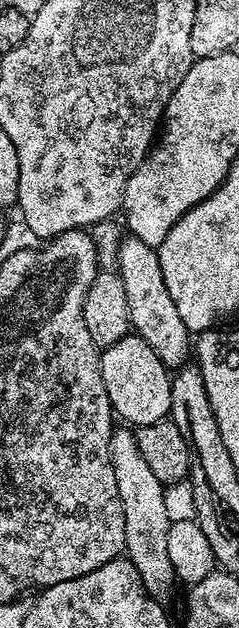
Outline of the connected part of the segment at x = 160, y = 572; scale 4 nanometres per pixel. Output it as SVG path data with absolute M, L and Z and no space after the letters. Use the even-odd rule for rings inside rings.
M130 430L111 432L111 464L117 477L121 497L121 513L125 513L125 555L137 569L147 594L164 597L177 587L173 561L169 561L169 529L172 521L165 513L164 483L149 469L145 457L137 449L137 441Z

